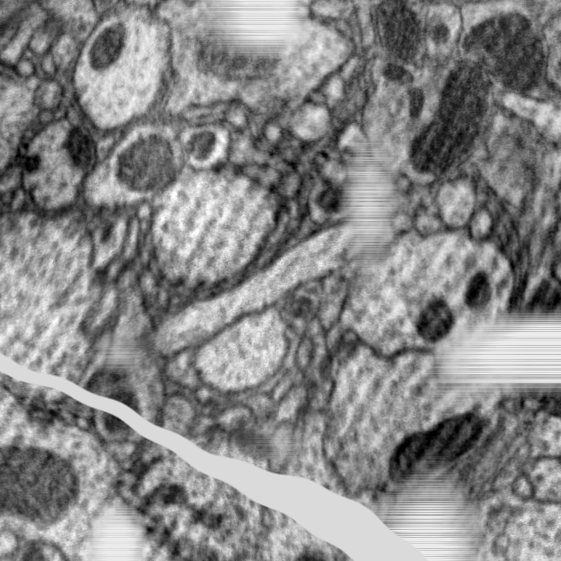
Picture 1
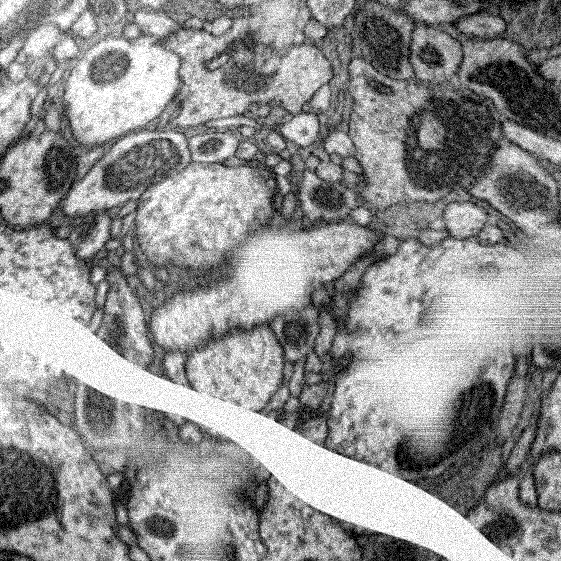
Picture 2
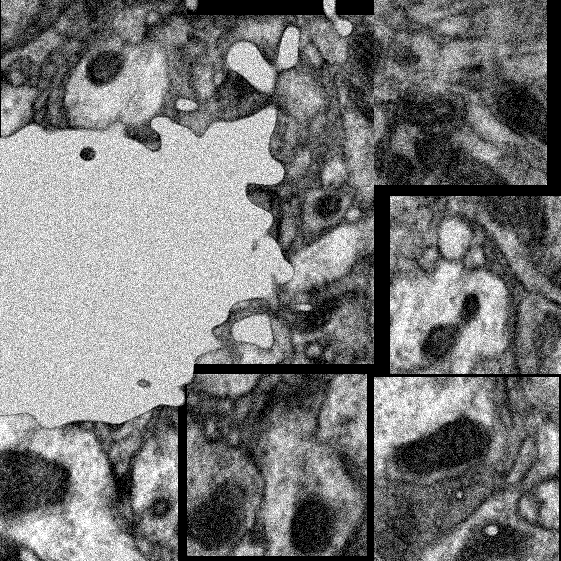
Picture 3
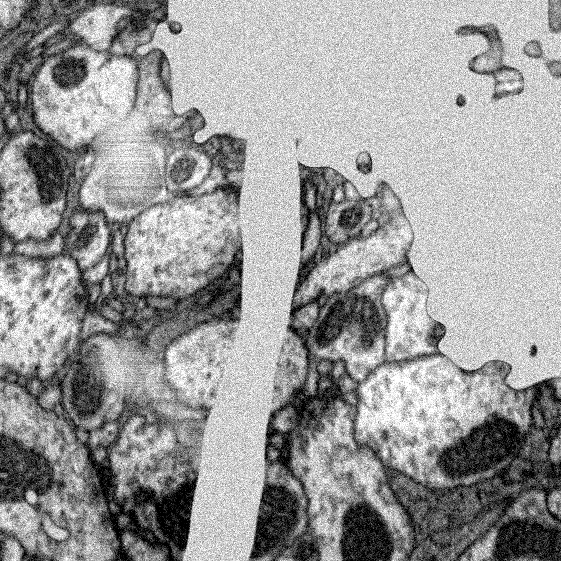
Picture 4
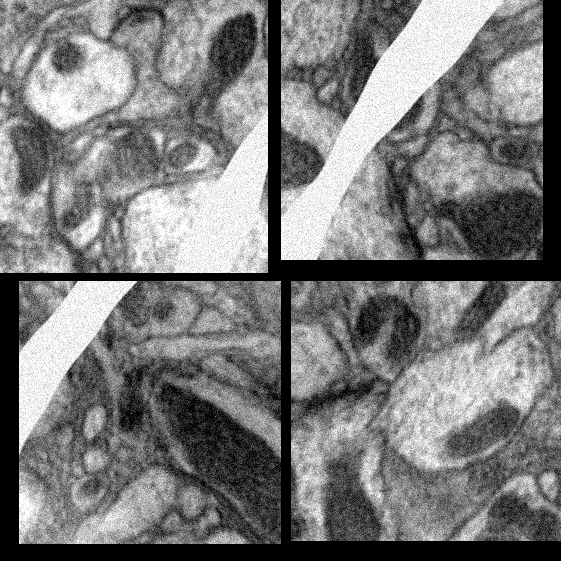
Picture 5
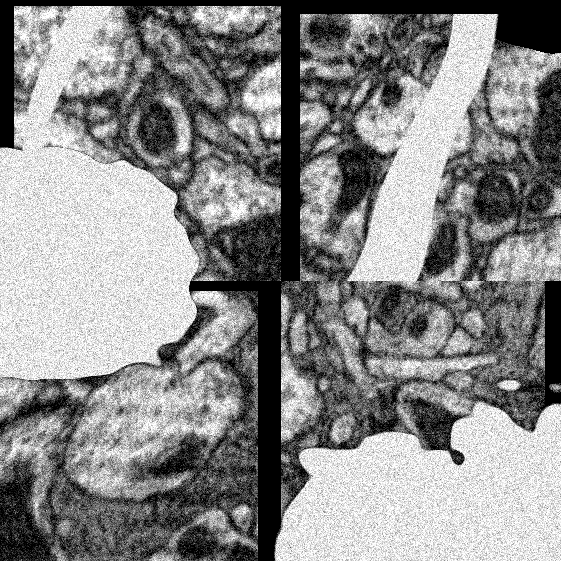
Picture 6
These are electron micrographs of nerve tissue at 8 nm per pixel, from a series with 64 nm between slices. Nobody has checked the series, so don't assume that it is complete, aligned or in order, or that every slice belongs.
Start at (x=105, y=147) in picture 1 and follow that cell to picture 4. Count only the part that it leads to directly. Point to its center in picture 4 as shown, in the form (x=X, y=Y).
(x=85, y=163)

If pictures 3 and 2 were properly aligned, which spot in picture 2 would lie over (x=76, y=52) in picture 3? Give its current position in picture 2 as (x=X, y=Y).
(x=78, y=50)

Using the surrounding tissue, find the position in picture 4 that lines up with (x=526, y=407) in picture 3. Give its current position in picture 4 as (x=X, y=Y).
(x=556, y=405)

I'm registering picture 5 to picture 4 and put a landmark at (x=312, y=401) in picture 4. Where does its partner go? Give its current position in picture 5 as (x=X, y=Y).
(x=334, y=401)

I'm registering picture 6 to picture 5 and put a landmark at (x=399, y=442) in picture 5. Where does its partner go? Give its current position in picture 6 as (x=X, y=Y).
(x=74, y=468)

